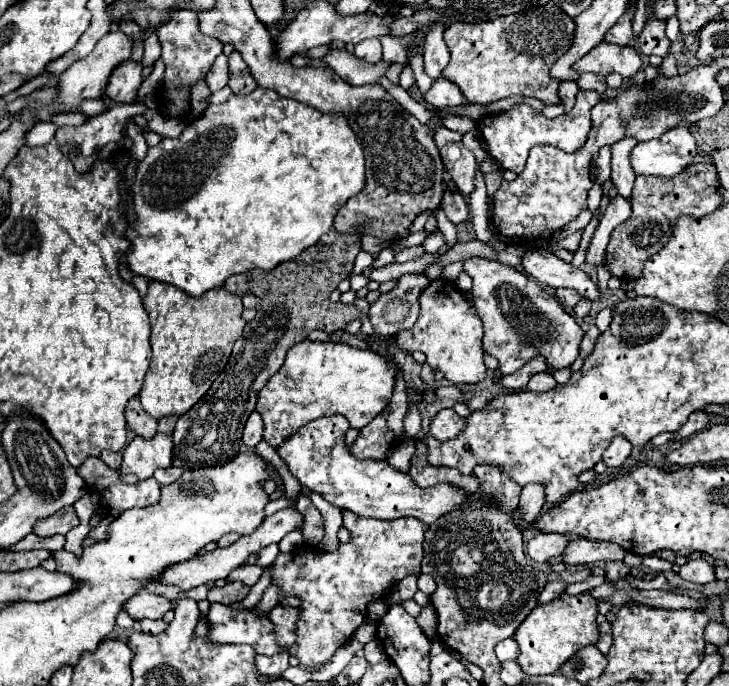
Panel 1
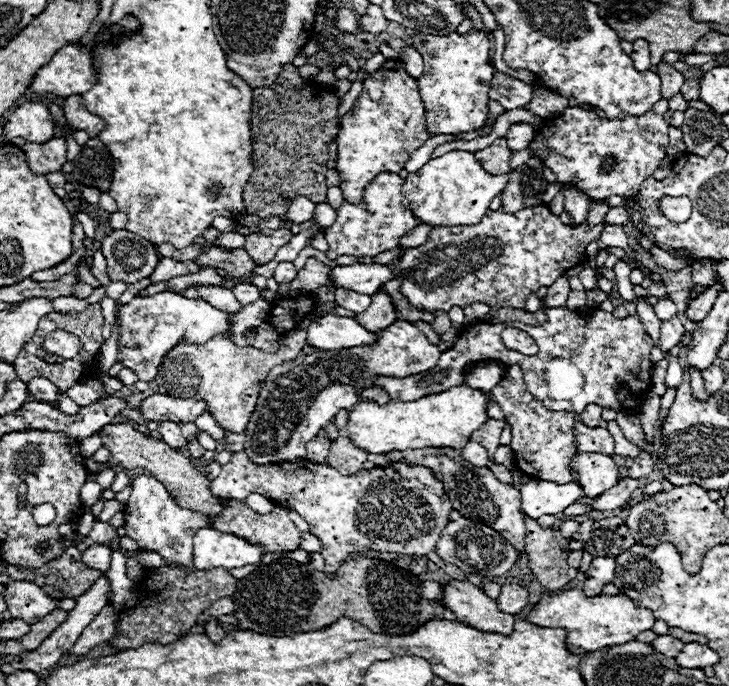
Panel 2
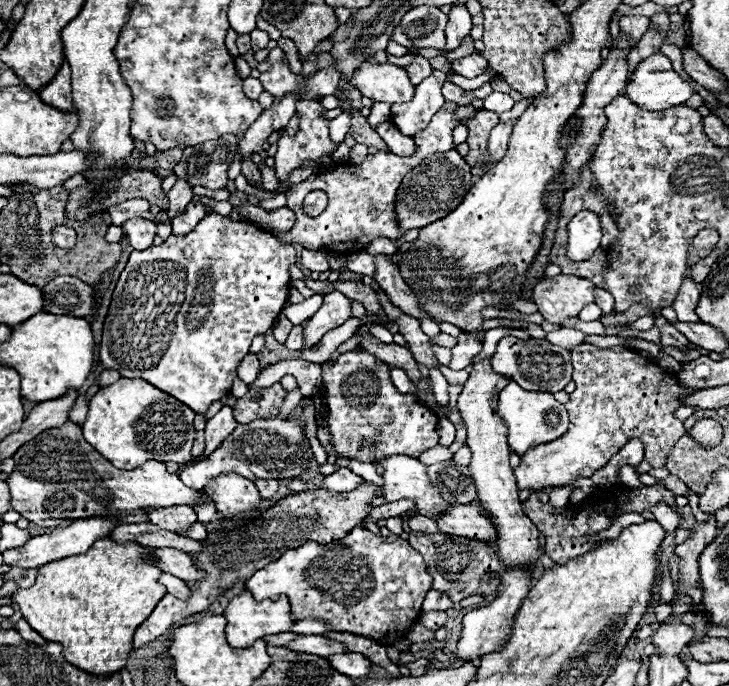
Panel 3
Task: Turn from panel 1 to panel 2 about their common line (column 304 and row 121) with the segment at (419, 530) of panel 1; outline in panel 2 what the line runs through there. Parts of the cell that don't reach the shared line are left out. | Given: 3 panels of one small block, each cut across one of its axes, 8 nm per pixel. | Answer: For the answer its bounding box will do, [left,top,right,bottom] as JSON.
[530,99,670,198]

